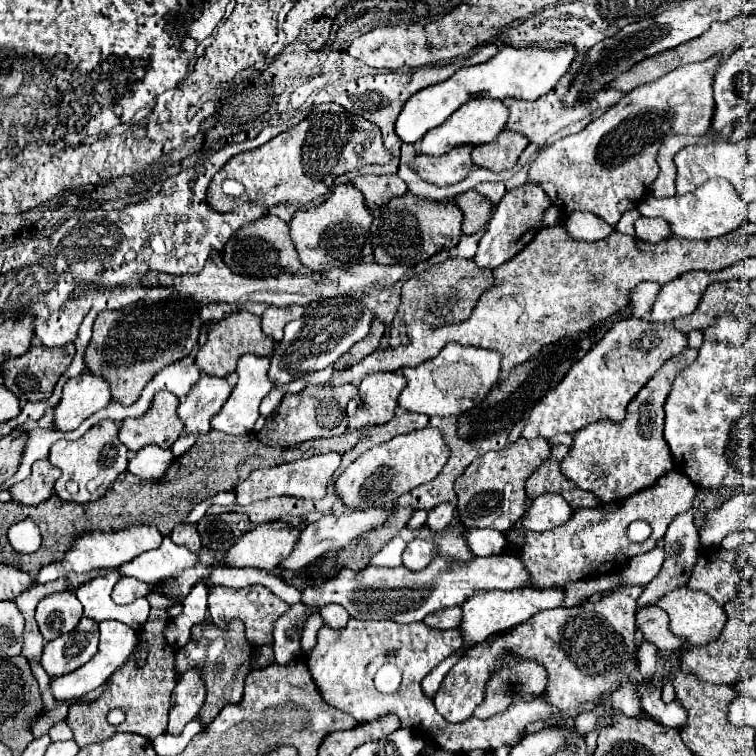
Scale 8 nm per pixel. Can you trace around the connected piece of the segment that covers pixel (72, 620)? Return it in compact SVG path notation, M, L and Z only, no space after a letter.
M55 592L45 596L37 604L35 620L45 640L55 640L61 634L71 632L83 616L81 602L73 592Z

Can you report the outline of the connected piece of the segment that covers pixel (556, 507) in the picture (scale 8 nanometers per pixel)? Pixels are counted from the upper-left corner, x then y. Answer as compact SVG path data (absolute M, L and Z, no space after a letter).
M543 494L531 502L521 522L527 530L545 532L565 524L571 514L573 508L565 502L565 498L561 498L561 494Z

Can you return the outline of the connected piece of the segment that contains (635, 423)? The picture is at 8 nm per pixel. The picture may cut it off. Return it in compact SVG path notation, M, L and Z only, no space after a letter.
M687 346L681 354L661 366L661 370L639 390L627 406L625 420L611 422L609 418L597 420L575 434L571 452L561 462L563 474L583 490L593 490L605 504L623 500L641 492L657 482L663 474L673 470L673 456L663 438L663 406L673 386L675 376L697 358L697 350Z

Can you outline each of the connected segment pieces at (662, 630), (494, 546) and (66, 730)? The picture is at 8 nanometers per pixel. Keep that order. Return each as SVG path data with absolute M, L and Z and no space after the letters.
M645 606L635 612L637 628L645 636L647 642L657 646L657 650L677 650L681 648L681 640L669 630L669 616L665 610L657 606Z
M473 528L473 530L469 530L467 544L473 550L473 554L477 554L477 556L493 556L493 554L505 552L507 538L503 532L497 532L497 530Z
M67 722L55 724L55 726L49 730L49 734L51 734L51 740L71 740L71 738L73 738L73 732L71 732L71 728L67 726Z

